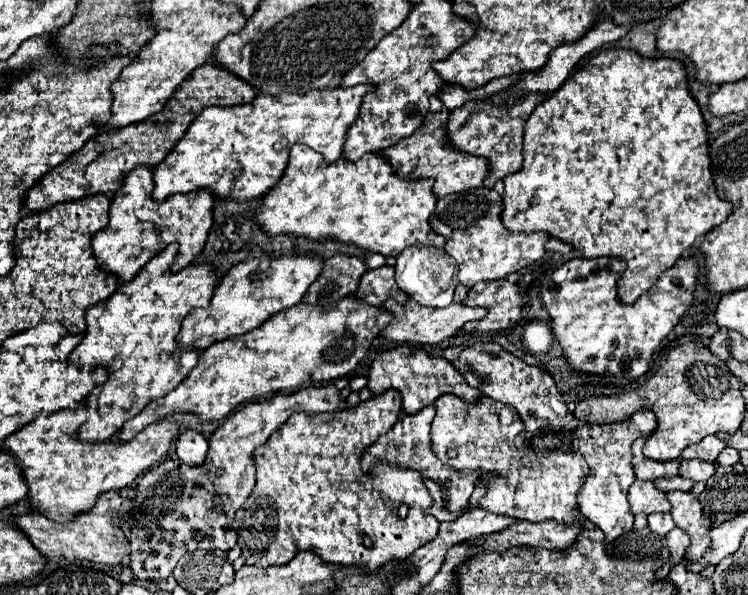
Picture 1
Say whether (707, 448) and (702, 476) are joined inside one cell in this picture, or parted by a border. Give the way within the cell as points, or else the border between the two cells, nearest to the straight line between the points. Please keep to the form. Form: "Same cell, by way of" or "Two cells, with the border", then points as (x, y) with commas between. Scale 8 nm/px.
Two cells, with the border (681, 462), (697, 459), (703, 462), (715, 463)

